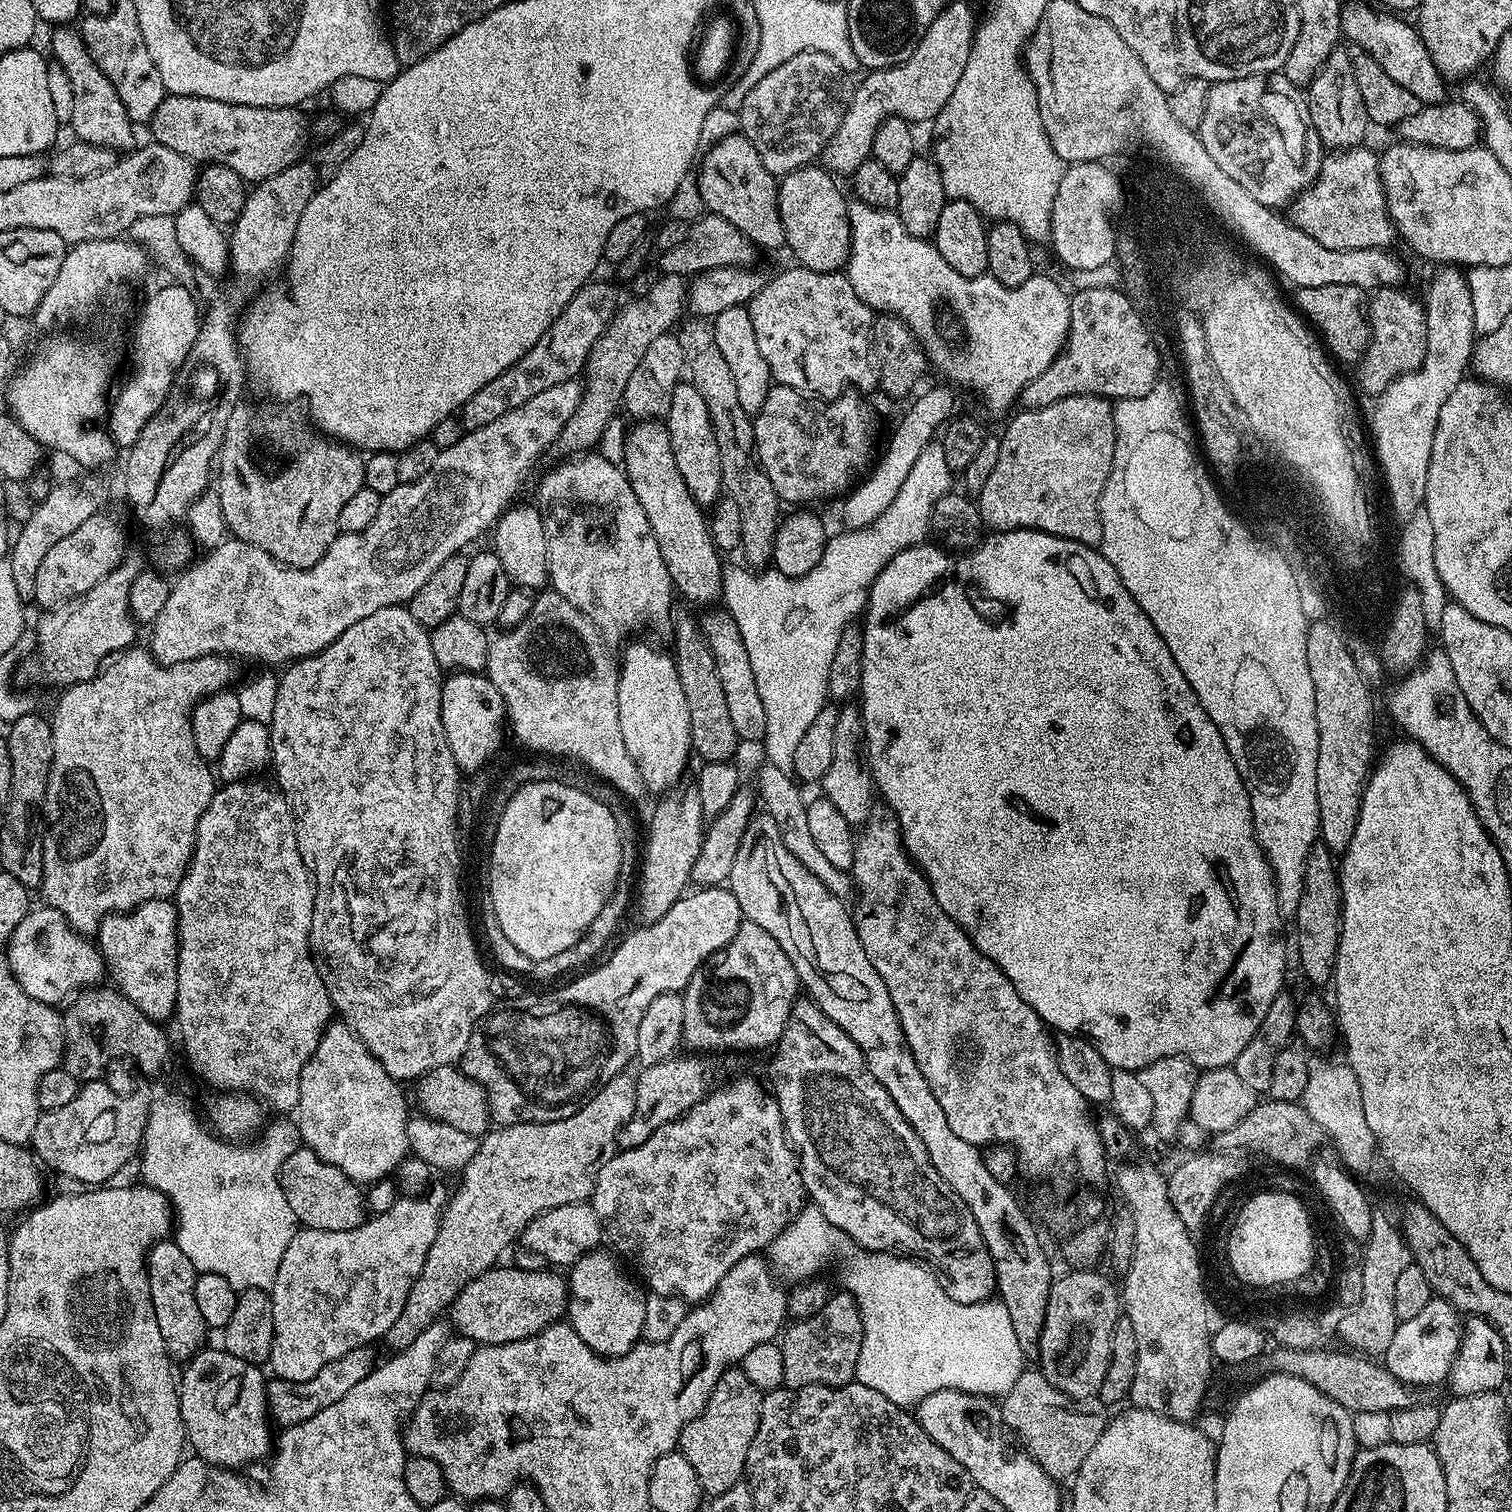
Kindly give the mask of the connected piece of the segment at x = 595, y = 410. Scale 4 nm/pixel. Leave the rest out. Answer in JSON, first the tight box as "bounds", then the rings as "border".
{"bounds":[555,275,686,454],"border":[[[661,275],[654,286],[647,291],[644,296],[637,296],[629,299],[629,304],[621,303],[616,309],[616,316],[606,326],[606,330],[602,334],[602,338],[598,338],[598,342],[594,342],[594,346],[588,355],[588,363],[582,373],[582,395],[578,402],[578,410],[574,410],[574,414],[570,418],[570,422],[566,422],[566,426],[562,430],[562,434],[557,437],[555,447],[560,447],[564,454],[584,454],[592,448],[604,436],[604,431],[608,428],[608,423],[612,420],[612,415],[622,408],[624,399],[624,391],[626,390],[626,382],[630,382],[630,374],[634,374],[634,366],[638,366],[638,362],[642,362],[642,354],[646,354],[646,350],[650,347],[650,342],[654,342],[654,338],[662,338],[669,335],[673,331],[672,328],[680,320],[680,315],[686,312],[686,280],[683,276],[665,276]]]}

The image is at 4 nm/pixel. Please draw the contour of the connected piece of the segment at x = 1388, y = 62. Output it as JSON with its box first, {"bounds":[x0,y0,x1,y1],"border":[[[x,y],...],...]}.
{"bounds":[1340,3,1449,106],"border":[[[1345,3],[1340,9],[1340,30],[1345,37],[1348,36],[1357,44],[1361,53],[1367,54],[1398,82],[1405,90],[1410,90],[1414,98],[1418,98],[1421,106],[1425,104],[1443,104],[1449,85],[1440,71],[1434,66],[1434,58],[1430,58],[1430,50],[1422,42],[1419,31],[1407,24],[1407,19],[1399,18],[1394,14],[1379,16],[1376,12],[1367,12],[1356,4]]]}

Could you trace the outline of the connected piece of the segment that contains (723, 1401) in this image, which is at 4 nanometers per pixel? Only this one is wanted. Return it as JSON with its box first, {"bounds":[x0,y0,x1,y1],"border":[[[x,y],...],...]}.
{"bounds":[678,1366,762,1497],"border":[[[733,1366],[718,1378],[706,1406],[686,1426],[680,1435],[678,1450],[694,1466],[694,1474],[698,1474],[698,1482],[709,1497],[722,1494],[722,1490],[730,1490],[730,1486],[741,1483],[745,1479],[746,1458],[750,1454],[750,1442],[754,1442],[754,1434],[758,1434],[760,1421],[760,1402],[762,1394],[744,1371]]]}

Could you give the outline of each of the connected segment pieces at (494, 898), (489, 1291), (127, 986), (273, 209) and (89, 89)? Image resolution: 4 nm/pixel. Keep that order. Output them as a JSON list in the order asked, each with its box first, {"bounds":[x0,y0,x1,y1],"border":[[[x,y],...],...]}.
[{"bounds":[486,778,622,961],"border":[[[547,778],[540,781],[531,781],[524,784],[514,793],[509,801],[506,802],[505,809],[502,810],[500,821],[497,822],[497,832],[490,840],[492,853],[488,856],[488,884],[486,883],[486,893],[490,896],[490,902],[493,903],[495,917],[498,918],[498,926],[502,926],[502,934],[526,954],[526,958],[538,961],[542,958],[554,958],[554,954],[562,954],[562,950],[570,950],[578,938],[594,922],[598,912],[602,909],[603,904],[611,896],[611,892],[618,882],[619,867],[622,863],[622,846],[618,838],[618,830],[615,826],[614,817],[610,814],[606,806],[595,800],[588,792],[575,789],[571,782],[559,784],[553,778]]]},{"bounds":[446,1266,568,1346],"border":[[[493,1266],[470,1281],[454,1298],[446,1313],[451,1327],[459,1335],[473,1340],[477,1346],[530,1338],[546,1330],[546,1326],[557,1323],[568,1310],[568,1281],[556,1273],[559,1271],[500,1267]]]},{"bounds":[94,899,178,1022],"border":[[[171,899],[151,900],[131,912],[112,912],[100,923],[94,937],[104,957],[111,983],[146,1018],[157,1022],[171,1021],[178,994],[178,914]]]},{"bounds":[228,158,318,284],"border":[[[301,158],[296,161],[295,164],[291,164],[290,166],[286,166],[286,170],[282,170],[278,174],[274,174],[270,179],[257,183],[255,185],[256,188],[247,193],[244,198],[244,205],[242,206],[242,214],[238,214],[238,218],[236,219],[236,223],[231,225],[230,235],[228,236],[228,258],[230,261],[230,272],[231,275],[236,275],[238,279],[245,280],[246,283],[252,284],[255,280],[264,280],[267,276],[272,276],[276,271],[283,269],[285,267],[288,251],[292,249],[292,243],[294,242],[294,234],[298,230],[298,221],[302,218],[302,210],[306,210],[306,202],[310,202],[310,198],[313,194],[315,194],[316,189],[318,187],[318,179],[317,179],[317,165],[315,163],[310,162],[307,164],[307,159]]]},{"bounds":[51,26,134,150],"border":[[[56,26],[51,32],[51,59],[66,70],[66,78],[70,78],[70,86],[74,89],[74,114],[70,128],[76,131],[75,139],[113,150],[131,149],[134,125],[126,114],[126,106],[122,106],[122,98],[118,98],[118,90],[114,90],[114,82],[98,70],[94,58],[90,58],[90,50],[86,50],[86,42],[75,27]]]}]

